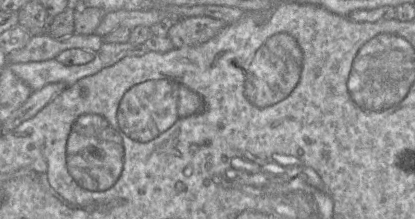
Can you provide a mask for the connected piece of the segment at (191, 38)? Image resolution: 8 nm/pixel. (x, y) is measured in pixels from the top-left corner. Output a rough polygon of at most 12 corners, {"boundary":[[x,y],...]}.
{"boundary":[[205,16],[177,19],[175,48],[201,45],[227,24]]}

